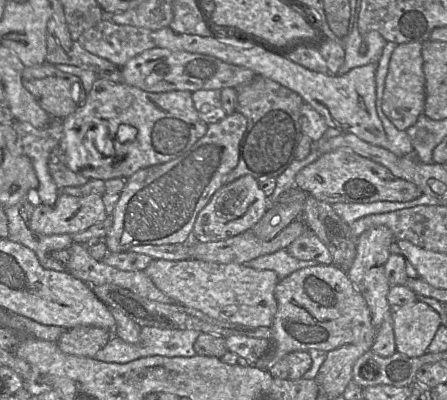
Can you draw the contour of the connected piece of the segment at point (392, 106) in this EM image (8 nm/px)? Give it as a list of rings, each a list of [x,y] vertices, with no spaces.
[[[421,42],[398,44],[389,61],[382,109],[387,119],[400,131],[405,131],[416,123],[425,105],[425,77],[421,46]]]

